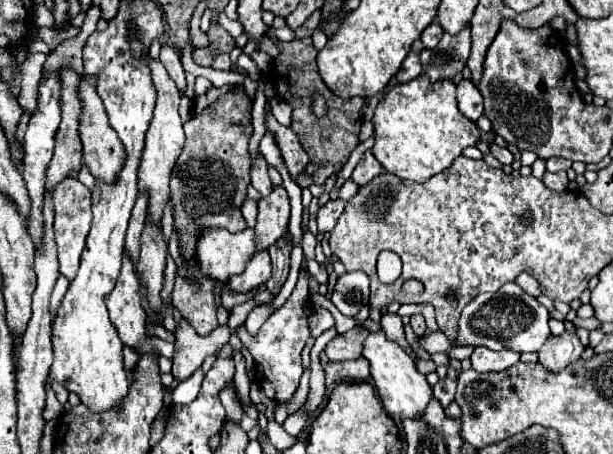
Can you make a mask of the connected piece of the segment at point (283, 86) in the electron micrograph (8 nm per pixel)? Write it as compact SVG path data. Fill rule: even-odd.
M312 38L280 42L278 46L280 46L280 56L274 60L270 78L276 84L278 96L292 106L292 124L290 124L290 128L298 134L302 148L310 156L310 164L324 164L322 168L318 168L312 174L314 184L322 186L328 180L328 176L338 174L342 170L342 166L347 162L352 150L354 150L354 146L358 146L358 142L360 142L358 140L358 132L360 132L360 124L362 124L360 110L364 106L364 98L342 100L342 98L334 96L326 88L326 84L318 76L318 68L316 68L318 50L314 48ZM314 94L316 96L320 94L324 98L326 106L328 106L328 114L324 118L318 118L312 112Z

